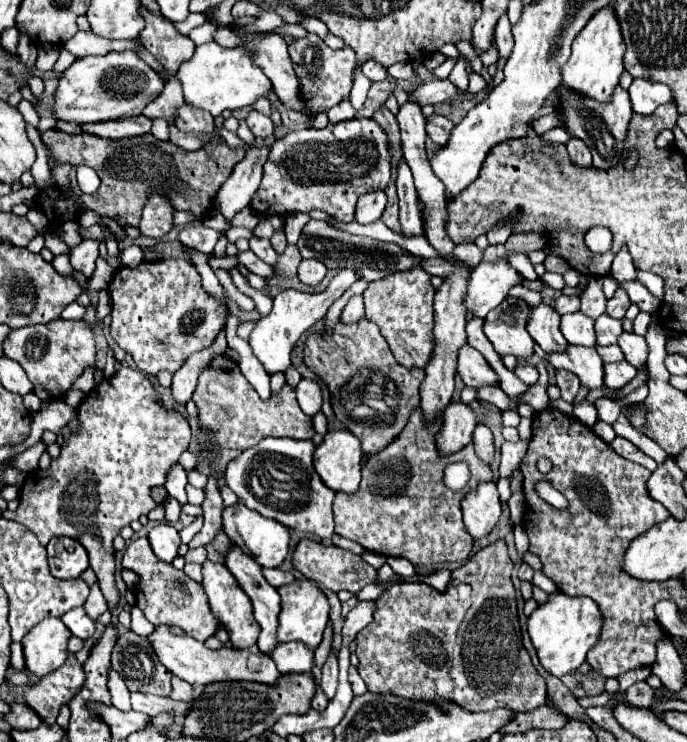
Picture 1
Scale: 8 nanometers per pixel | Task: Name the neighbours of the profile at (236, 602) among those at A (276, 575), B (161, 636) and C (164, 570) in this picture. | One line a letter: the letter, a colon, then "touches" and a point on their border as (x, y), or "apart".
A: apart
B: touches (244, 648)
C: touches (209, 604)

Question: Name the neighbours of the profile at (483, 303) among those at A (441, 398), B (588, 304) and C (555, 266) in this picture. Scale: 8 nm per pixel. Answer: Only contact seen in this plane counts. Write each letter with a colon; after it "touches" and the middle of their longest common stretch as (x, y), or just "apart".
A: touches (465, 293)
B: apart
C: apart

